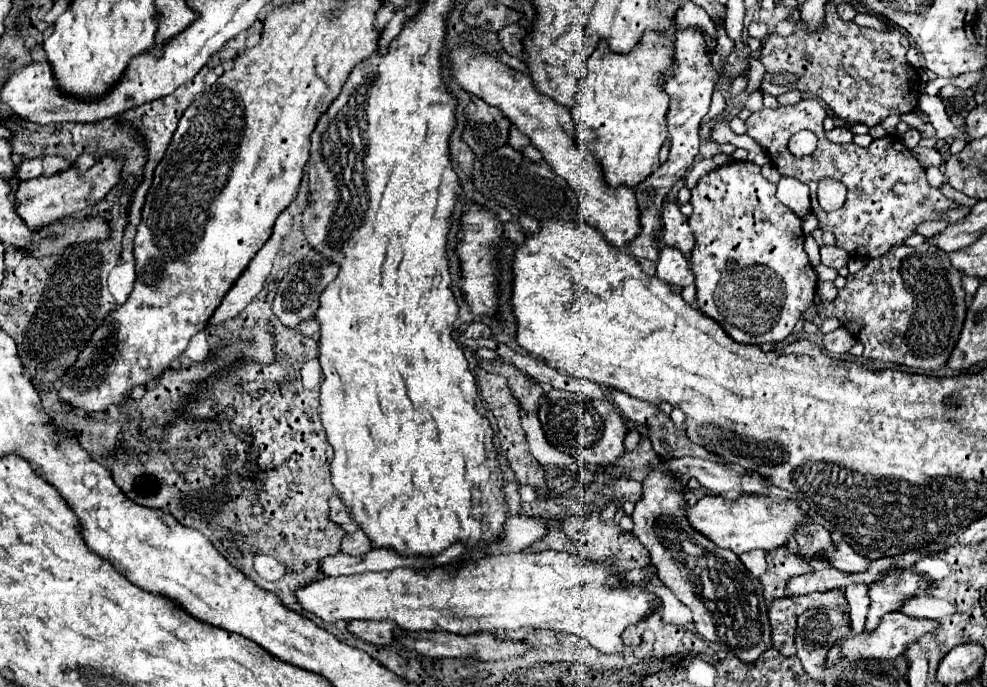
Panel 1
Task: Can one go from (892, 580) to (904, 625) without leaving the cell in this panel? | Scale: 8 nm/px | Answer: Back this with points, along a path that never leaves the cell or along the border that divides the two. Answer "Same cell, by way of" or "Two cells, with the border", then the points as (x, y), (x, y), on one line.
Two cells, with the border (865, 631), (867, 633), (872, 633), (880, 625), (880, 620), (882, 620), (882, 618), (888, 612), (899, 610)

